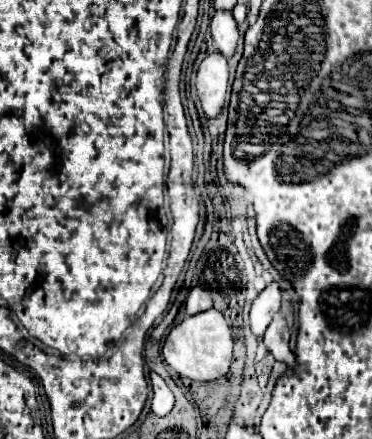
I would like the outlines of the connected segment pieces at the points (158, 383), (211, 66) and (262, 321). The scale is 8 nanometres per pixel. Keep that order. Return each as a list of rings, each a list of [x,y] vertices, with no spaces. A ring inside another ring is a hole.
[[[151,372],[149,378],[151,378],[151,386],[153,386],[151,410],[153,410],[157,416],[165,416],[165,414],[171,412],[171,408],[173,408],[173,402],[175,402],[175,400],[173,400],[173,392],[169,390],[169,386],[165,384],[165,380],[163,380],[159,374]]]
[[[211,52],[199,66],[195,88],[199,94],[199,100],[203,104],[203,110],[209,118],[217,116],[227,94],[227,58],[219,52]]]
[[[277,282],[269,284],[252,303],[249,313],[249,324],[255,336],[261,336],[269,324],[269,320],[273,318],[273,314],[279,310],[281,306],[281,292]]]

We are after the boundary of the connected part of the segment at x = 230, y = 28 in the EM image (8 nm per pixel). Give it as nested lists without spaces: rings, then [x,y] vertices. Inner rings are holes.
[[[217,10],[215,12],[215,16],[211,18],[211,36],[213,36],[215,44],[219,46],[219,50],[227,58],[233,56],[237,38],[239,38],[239,30],[237,30],[237,22],[235,22],[231,10]]]

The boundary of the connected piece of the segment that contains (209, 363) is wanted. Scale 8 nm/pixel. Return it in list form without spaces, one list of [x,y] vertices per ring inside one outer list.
[[[215,308],[199,312],[195,316],[187,316],[181,324],[173,326],[163,342],[163,358],[165,362],[181,376],[187,376],[191,380],[215,380],[223,374],[227,374],[231,364],[231,352],[233,352],[233,336],[231,330],[223,318],[223,314]]]

